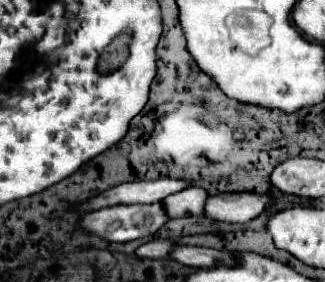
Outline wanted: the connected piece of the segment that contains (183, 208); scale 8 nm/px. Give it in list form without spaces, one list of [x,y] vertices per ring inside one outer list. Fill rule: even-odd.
[[[188,187],[172,197],[164,197],[162,205],[168,217],[184,217],[184,215],[198,215],[204,211],[206,191],[200,187]]]

